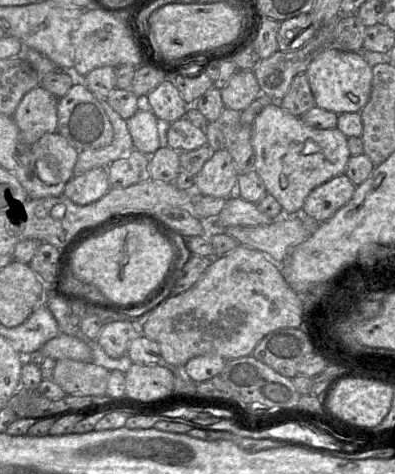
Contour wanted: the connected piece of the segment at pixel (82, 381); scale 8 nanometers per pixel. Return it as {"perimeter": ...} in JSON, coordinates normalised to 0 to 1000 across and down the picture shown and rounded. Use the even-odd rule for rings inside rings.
{"perimeter":[[[142,759],[134,804],[167,831],[263,835],[278,783],[238,764]]]}

